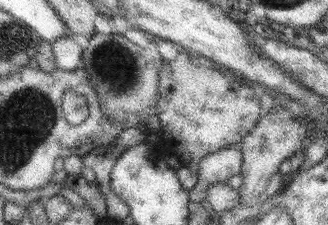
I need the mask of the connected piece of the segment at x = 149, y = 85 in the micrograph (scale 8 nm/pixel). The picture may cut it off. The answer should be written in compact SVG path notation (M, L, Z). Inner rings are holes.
M94 33L88 39L88 46L81 50L84 71L88 73L88 81L94 87L94 93L98 97L97 102L101 109L103 118L112 124L120 125L122 128L134 127L142 133L148 131L159 132L159 121L156 117L156 102L158 101L159 71L165 62L156 48L154 41L150 41L146 48L140 48L126 40L122 34L100 34Z

